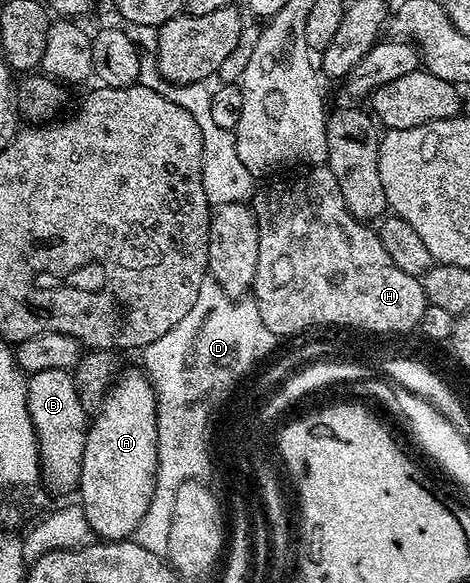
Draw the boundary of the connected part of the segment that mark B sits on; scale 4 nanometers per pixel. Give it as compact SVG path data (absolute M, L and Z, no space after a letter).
M43 369L27 379L27 409L37 434L37 456L41 458L41 481L50 492L76 492L81 482L87 416L79 401L75 381L69 371Z

